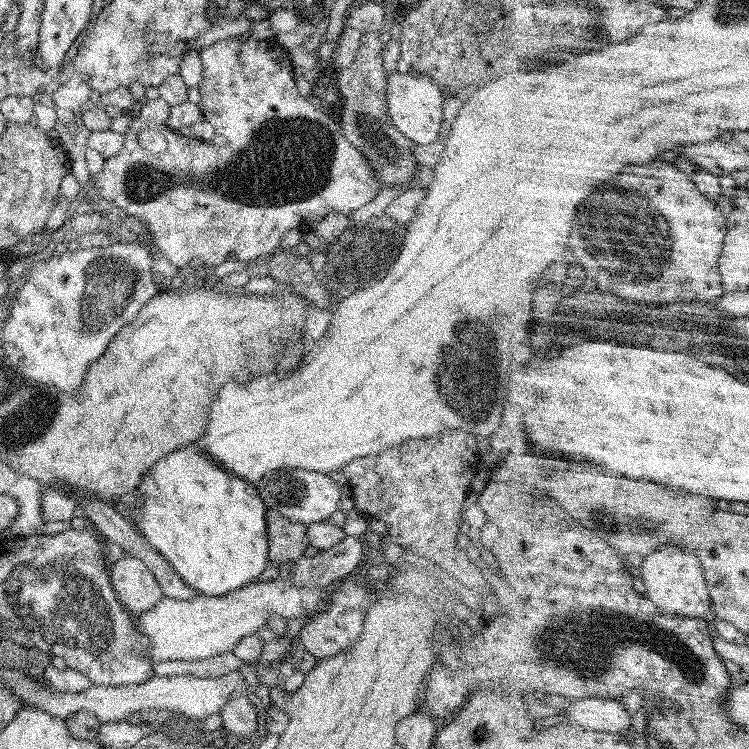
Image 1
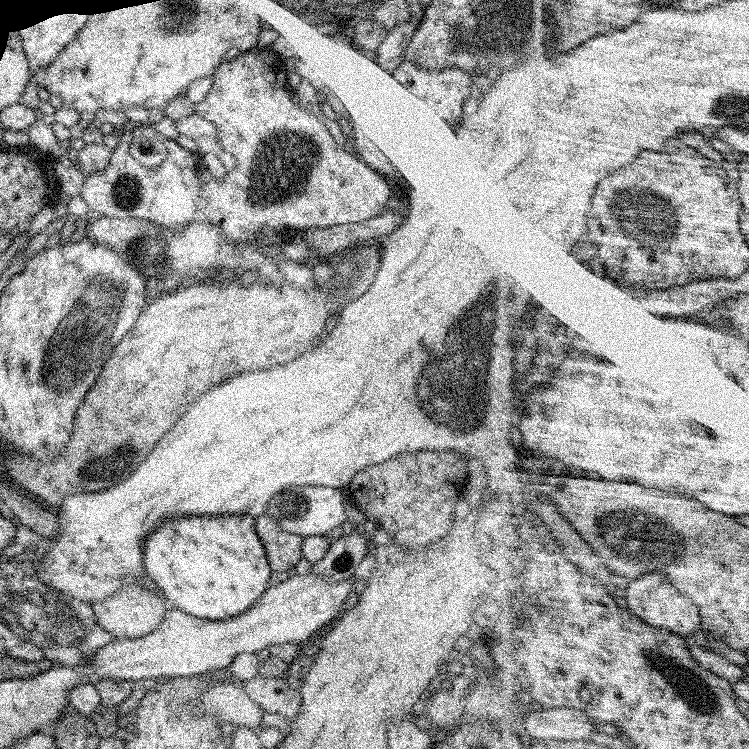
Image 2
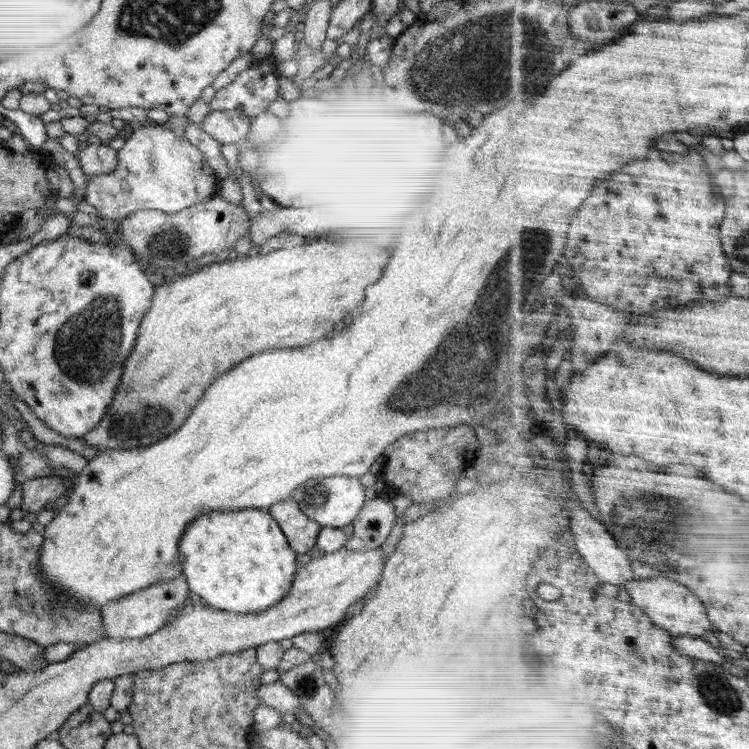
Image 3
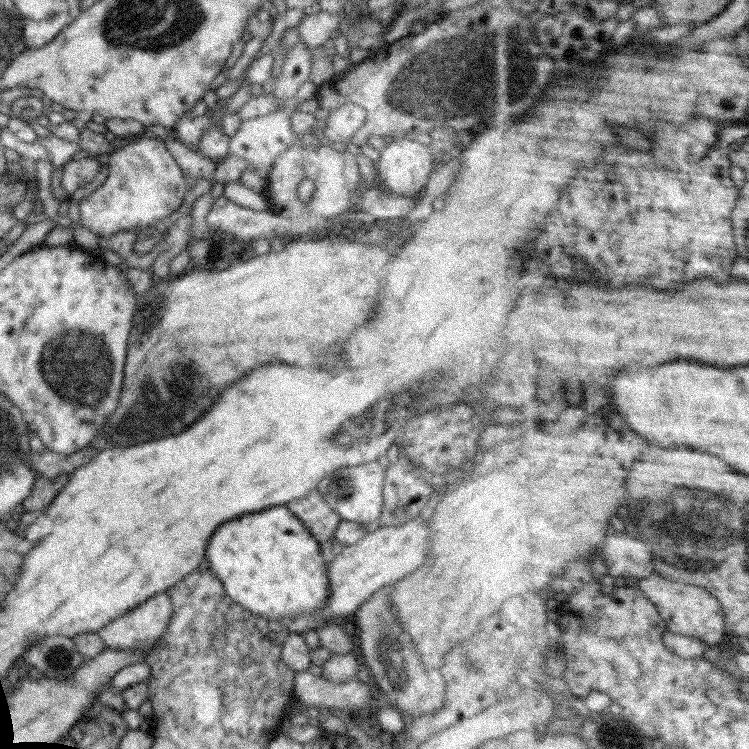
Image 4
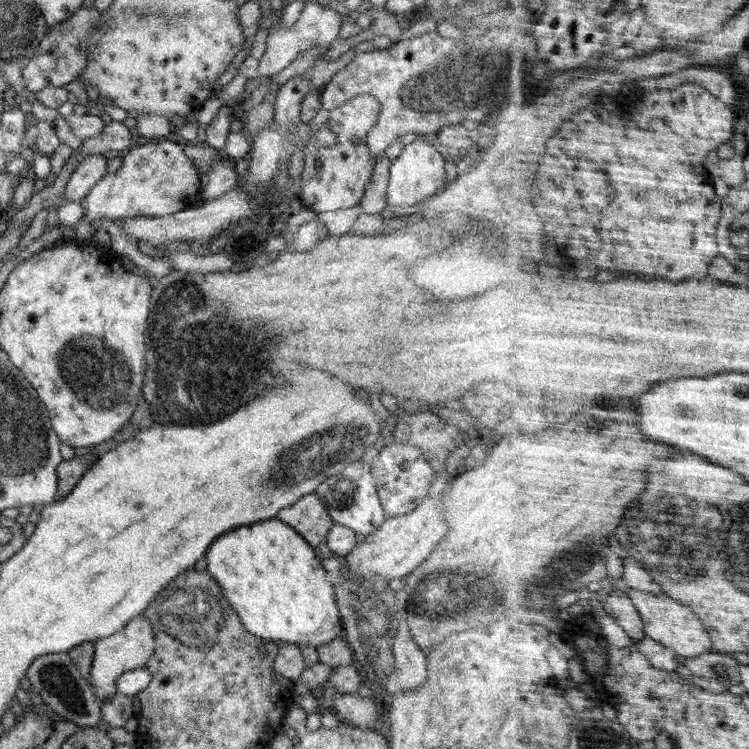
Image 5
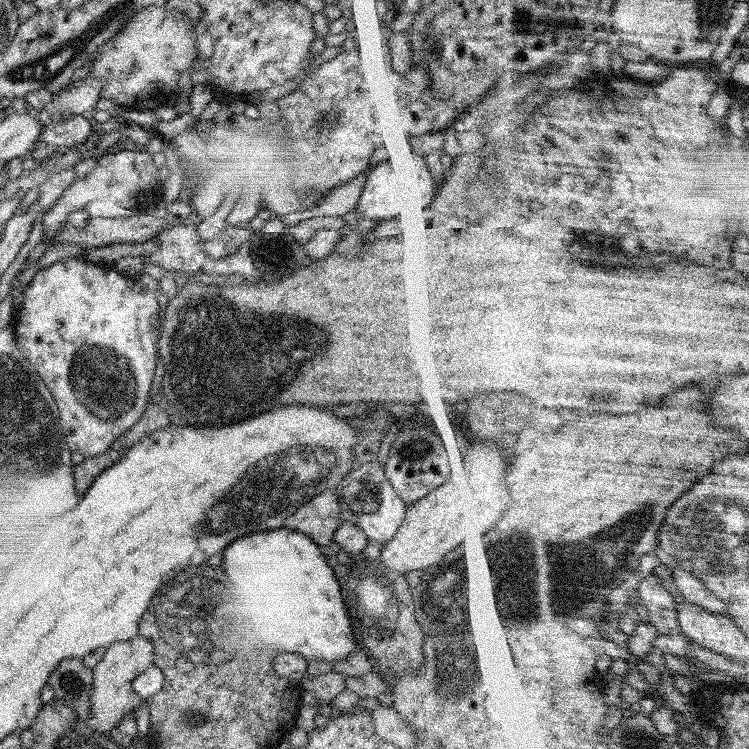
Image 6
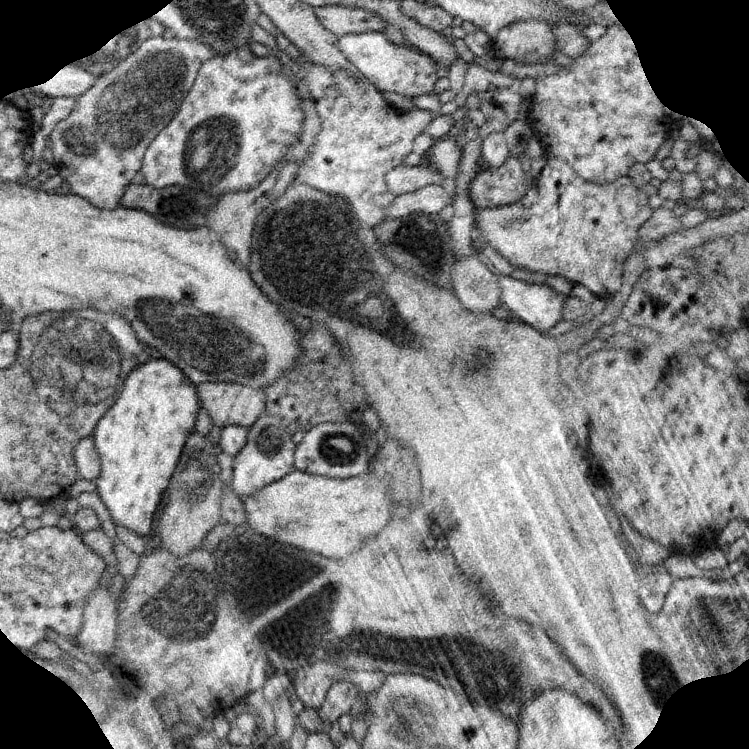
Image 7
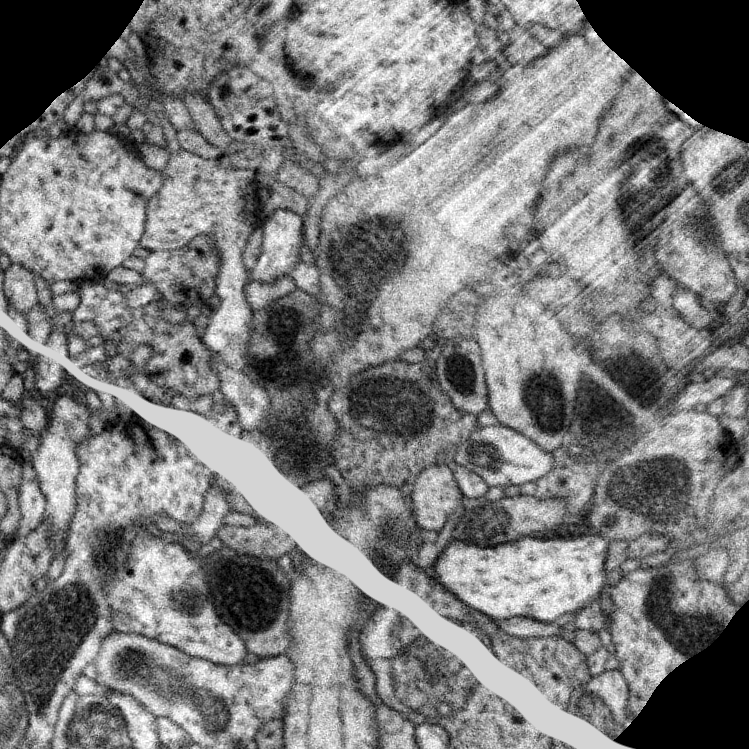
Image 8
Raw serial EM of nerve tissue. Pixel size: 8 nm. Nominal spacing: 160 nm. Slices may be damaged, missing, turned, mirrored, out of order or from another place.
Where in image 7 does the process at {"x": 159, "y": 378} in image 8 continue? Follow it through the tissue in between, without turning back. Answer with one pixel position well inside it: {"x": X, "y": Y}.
{"x": 506, "y": 104}

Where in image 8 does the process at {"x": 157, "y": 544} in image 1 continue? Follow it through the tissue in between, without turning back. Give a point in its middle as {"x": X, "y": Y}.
{"x": 542, "y": 579}

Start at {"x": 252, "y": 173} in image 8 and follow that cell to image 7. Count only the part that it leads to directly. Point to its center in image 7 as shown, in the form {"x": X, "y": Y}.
{"x": 563, "y": 226}

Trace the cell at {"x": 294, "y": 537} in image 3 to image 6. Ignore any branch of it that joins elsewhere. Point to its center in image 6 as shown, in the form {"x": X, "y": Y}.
{"x": 320, "y": 516}

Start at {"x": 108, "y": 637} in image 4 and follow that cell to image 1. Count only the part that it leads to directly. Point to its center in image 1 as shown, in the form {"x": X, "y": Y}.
{"x": 135, "y": 585}

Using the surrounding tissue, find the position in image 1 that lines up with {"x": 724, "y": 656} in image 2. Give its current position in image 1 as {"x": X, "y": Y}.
{"x": 732, "y": 646}

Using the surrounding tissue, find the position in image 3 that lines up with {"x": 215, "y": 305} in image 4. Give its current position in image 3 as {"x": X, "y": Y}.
{"x": 229, "y": 297}

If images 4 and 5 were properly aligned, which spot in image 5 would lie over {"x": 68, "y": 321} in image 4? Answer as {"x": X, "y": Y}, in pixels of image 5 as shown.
{"x": 82, "y": 313}

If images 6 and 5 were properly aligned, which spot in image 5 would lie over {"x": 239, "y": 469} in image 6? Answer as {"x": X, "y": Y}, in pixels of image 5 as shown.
{"x": 238, "y": 466}

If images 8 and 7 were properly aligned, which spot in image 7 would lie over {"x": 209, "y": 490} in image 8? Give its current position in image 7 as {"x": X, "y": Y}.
{"x": 312, "y": 199}

